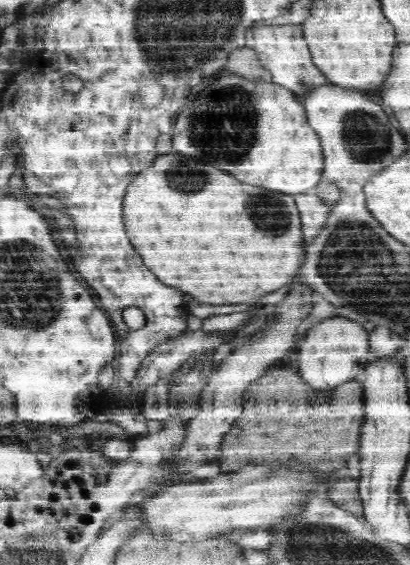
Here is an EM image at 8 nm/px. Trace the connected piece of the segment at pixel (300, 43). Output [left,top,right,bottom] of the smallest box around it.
[254,24,334,99]

